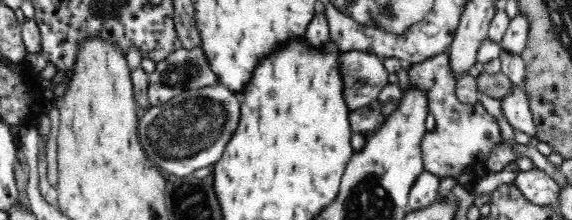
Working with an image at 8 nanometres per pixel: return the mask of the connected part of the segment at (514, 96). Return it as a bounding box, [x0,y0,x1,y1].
[500,83,537,136]

